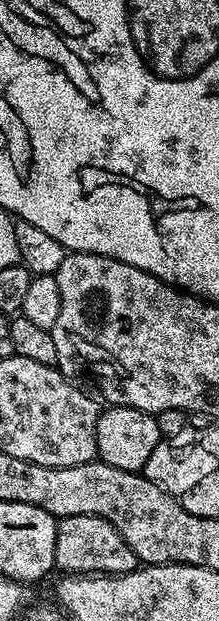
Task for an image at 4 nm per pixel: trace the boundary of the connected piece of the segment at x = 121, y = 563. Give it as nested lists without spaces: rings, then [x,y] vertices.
[[[80,515],[58,519],[55,533],[55,567],[65,575],[122,575],[136,571],[137,554],[123,541],[123,537],[110,523],[102,523],[99,517]]]

